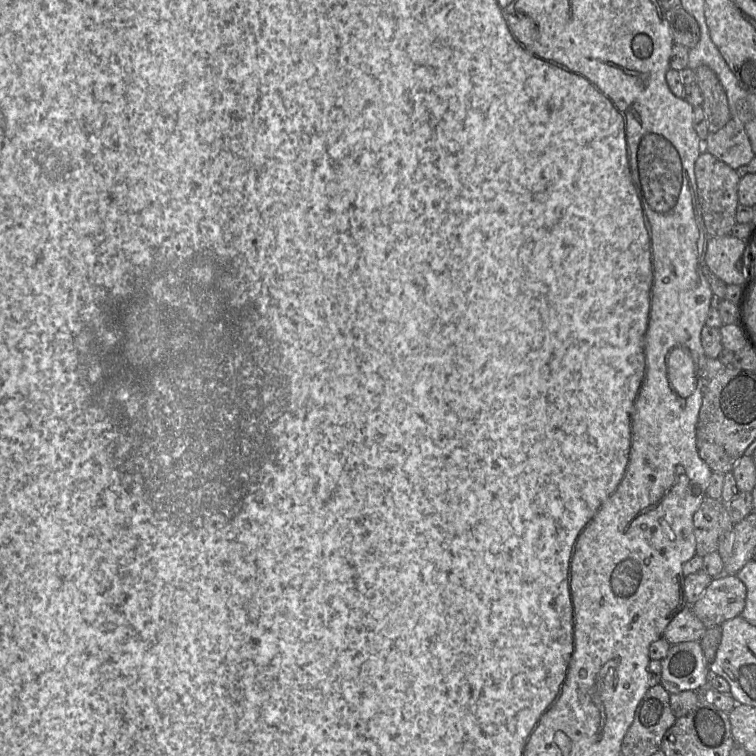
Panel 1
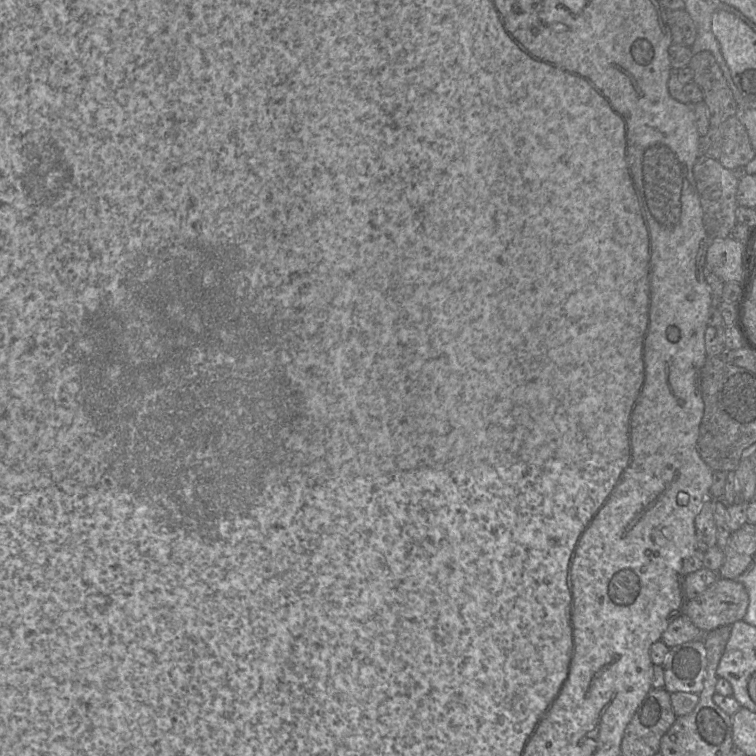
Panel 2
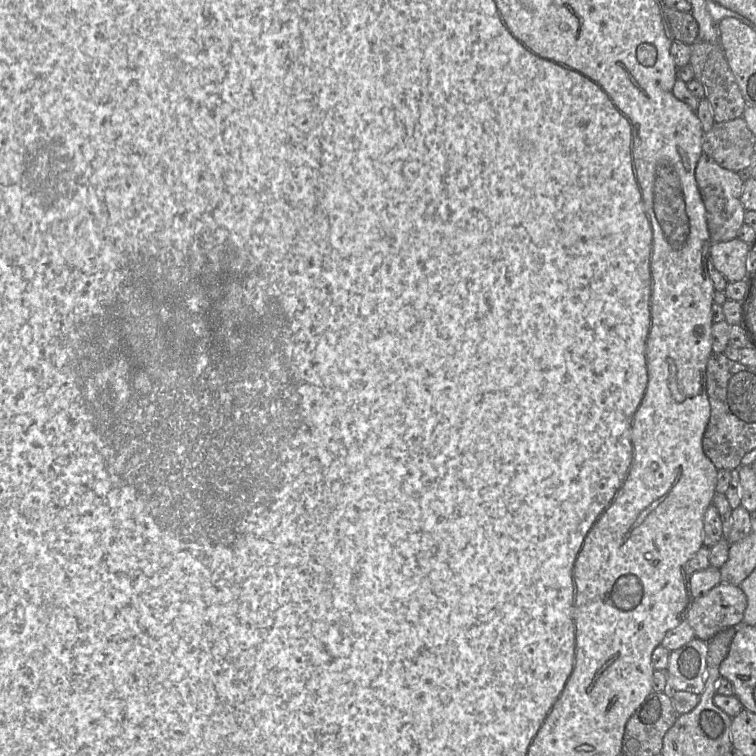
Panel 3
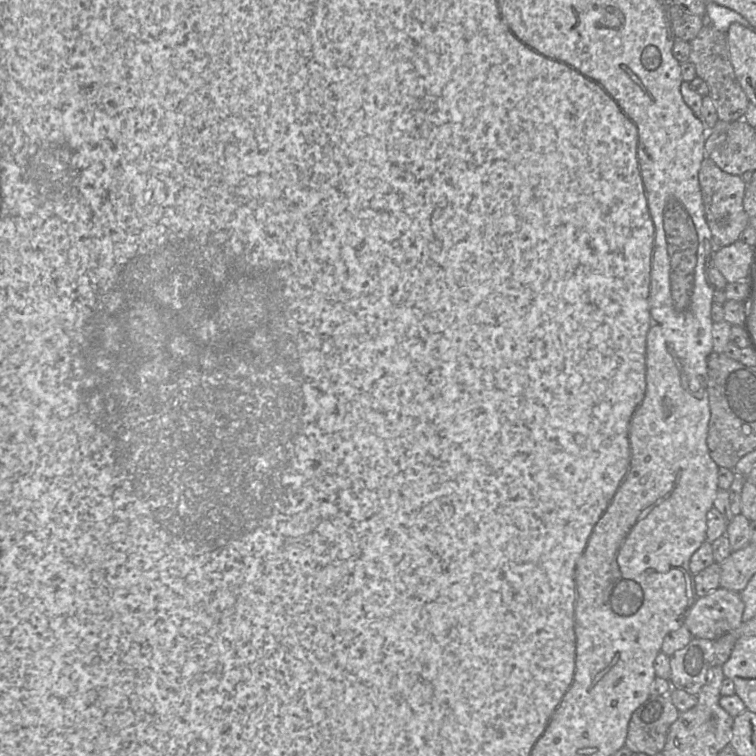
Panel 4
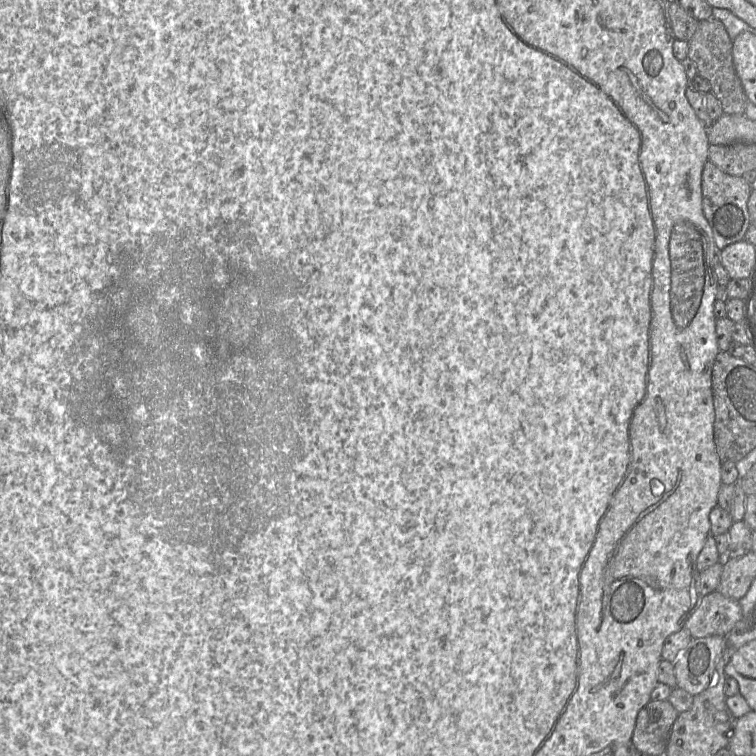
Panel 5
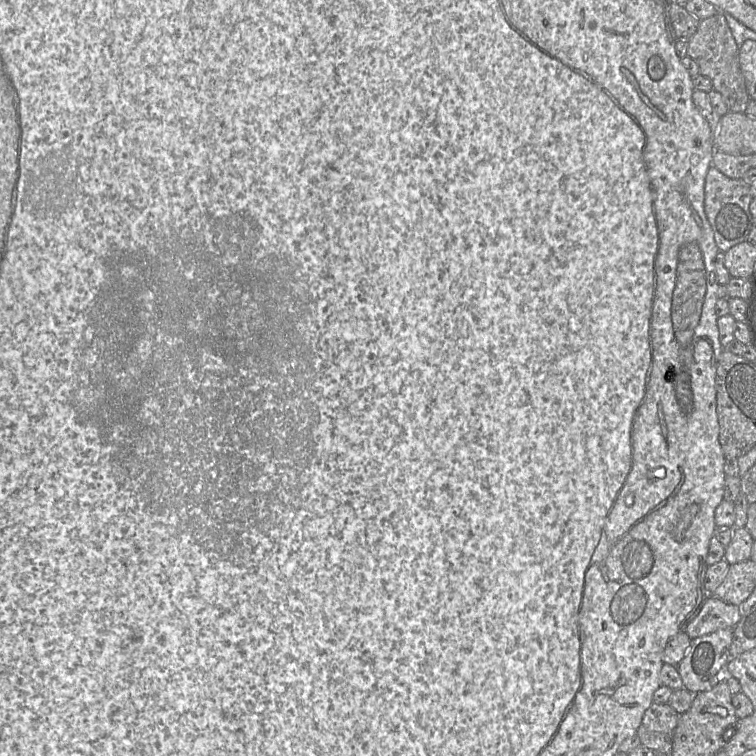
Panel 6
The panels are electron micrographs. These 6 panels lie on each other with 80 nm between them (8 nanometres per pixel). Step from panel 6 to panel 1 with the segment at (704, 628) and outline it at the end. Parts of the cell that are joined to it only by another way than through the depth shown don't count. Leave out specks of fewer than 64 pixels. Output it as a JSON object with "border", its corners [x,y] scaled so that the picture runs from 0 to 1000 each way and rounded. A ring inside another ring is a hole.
{"border":[[[974,761],[944,763],[929,788],[911,800],[919,815],[938,832],[978,815],[987,795],[987,776]]]}

